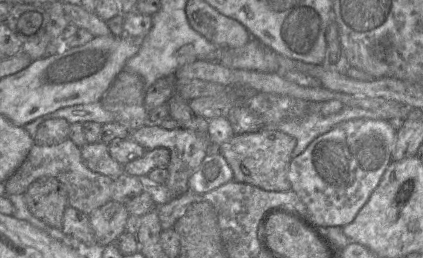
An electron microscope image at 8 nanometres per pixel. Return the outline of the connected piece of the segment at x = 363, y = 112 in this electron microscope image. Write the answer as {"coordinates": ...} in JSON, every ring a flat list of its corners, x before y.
{"coordinates":[[362,108,343,109,334,115,322,116,312,113,300,120,290,120,279,124,277,130,292,136,296,146,292,152,292,159,299,156,317,137,330,131,337,125,355,119,378,120,380,116,373,111]]}

